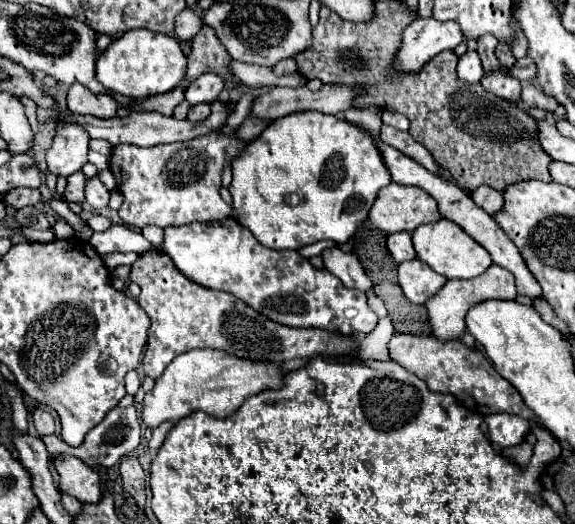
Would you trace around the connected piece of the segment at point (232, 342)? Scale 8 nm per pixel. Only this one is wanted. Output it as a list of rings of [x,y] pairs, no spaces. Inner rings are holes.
[[[161,250],[143,252],[137,258],[137,262],[131,266],[129,278],[141,286],[141,294],[139,294],[137,302],[147,312],[147,316],[151,320],[149,338],[147,338],[147,346],[145,346],[145,354],[143,354],[143,370],[151,378],[159,378],[163,374],[163,370],[167,368],[167,364],[175,356],[179,356],[187,350],[193,350],[193,348],[227,350],[227,354],[233,354],[243,360],[277,362],[277,364],[285,362],[285,360],[293,360],[293,358],[313,358],[313,356],[321,356],[321,354],[325,354],[325,356],[355,356],[355,354],[359,354],[359,342],[353,336],[345,336],[345,334],[337,334],[337,332],[329,332],[329,330],[317,330],[317,328],[289,328],[285,324],[277,324],[277,322],[265,318],[263,314],[257,314],[255,308],[247,306],[245,302],[241,302],[239,298],[235,298],[229,292],[209,290],[209,288],[195,284],[187,276],[183,276],[179,272],[179,268],[173,264],[173,260]]]

